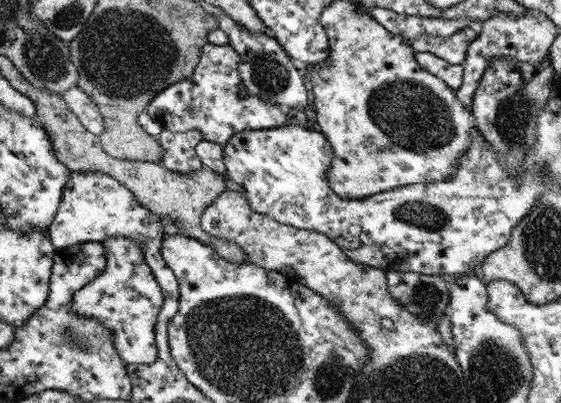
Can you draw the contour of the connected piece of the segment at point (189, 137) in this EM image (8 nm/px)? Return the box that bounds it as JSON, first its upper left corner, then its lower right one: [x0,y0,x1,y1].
[157,130,203,174]

